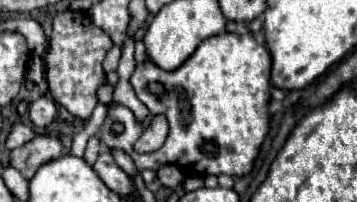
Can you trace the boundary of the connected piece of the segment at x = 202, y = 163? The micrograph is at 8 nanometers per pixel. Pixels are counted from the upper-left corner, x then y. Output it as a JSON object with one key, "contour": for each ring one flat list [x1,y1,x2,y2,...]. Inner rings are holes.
{"contour":[[225,32,225,34,217,34,217,36,211,36,207,40,201,42,201,46,189,56,189,60,177,68,175,72,167,72,167,70,161,70,157,68,153,62,143,62,135,68,133,76,131,76,131,84,135,88,135,94,137,98,149,108,149,114,165,114,167,120,169,120,169,136,165,140,165,144,157,150,157,152,149,152,149,154,137,154,133,150,133,144,137,142,137,138,141,136,141,132,147,128,149,124,149,118,145,122,139,122,135,118,135,114,125,108,125,106,113,106,101,126,101,140,107,148,121,148,125,150,133,162,135,162,135,168,141,172,141,170,153,170,157,172,161,166,165,164,175,164,179,166,185,174,189,176,219,176,219,174,227,174,227,176,233,176,233,178,239,178,239,176,245,176,253,170,253,164,259,156,259,150,261,150,261,144,269,132,269,120,271,120,271,112,269,112,269,102,271,102,271,54,265,46,257,44,255,38,251,34,231,34,231,32],[153,80,159,80,163,86,165,86,165,98,159,100,155,98,153,94,149,94,147,90,147,84,153,82],[113,124,123,124,123,132,121,134,115,134,111,130],[203,142,211,142,213,144,213,152,203,152,201,150,201,144]]}

